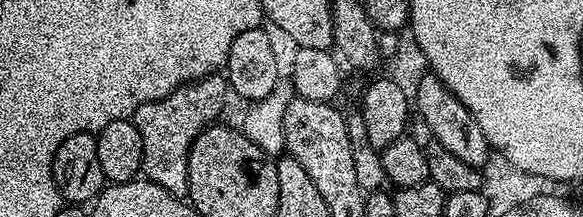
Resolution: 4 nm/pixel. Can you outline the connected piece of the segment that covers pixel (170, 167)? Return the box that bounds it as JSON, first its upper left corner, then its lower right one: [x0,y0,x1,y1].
[130,71,230,199]

